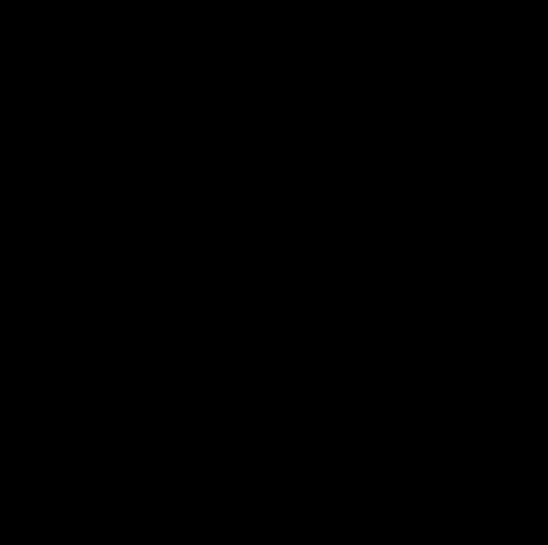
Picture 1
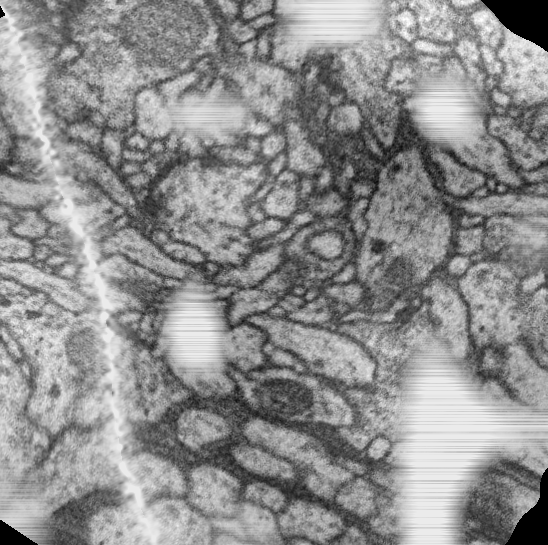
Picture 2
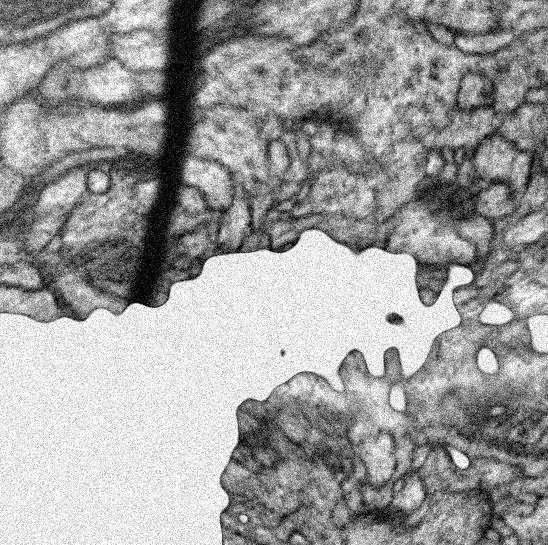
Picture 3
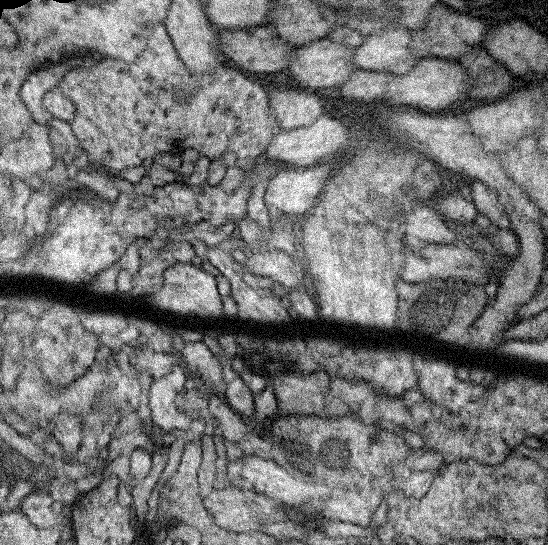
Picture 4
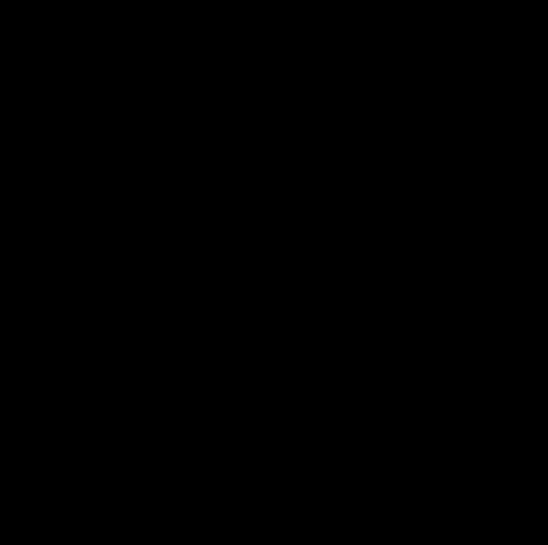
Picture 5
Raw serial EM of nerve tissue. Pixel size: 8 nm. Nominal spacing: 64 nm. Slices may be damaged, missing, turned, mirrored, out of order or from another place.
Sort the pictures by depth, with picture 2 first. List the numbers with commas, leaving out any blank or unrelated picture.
2, 3, 4

